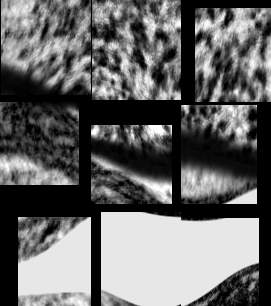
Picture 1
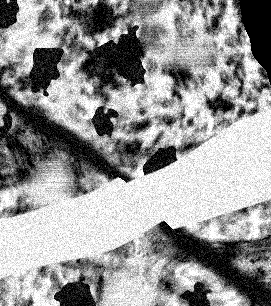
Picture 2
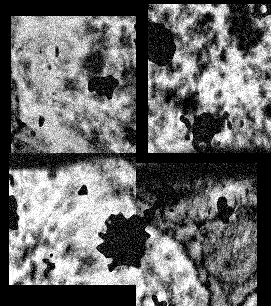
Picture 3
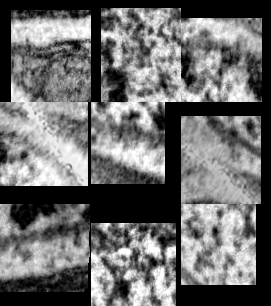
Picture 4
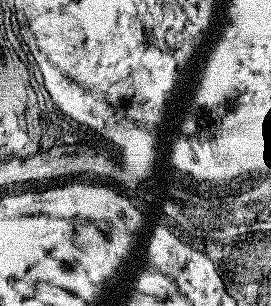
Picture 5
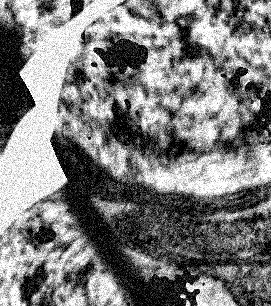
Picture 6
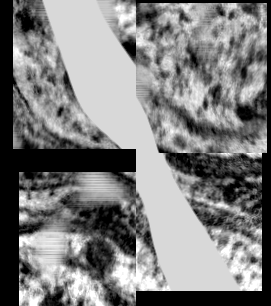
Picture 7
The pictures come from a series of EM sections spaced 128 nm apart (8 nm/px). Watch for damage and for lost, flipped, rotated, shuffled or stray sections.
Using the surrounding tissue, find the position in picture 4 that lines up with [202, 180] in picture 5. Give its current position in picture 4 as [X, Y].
[3, 273]

